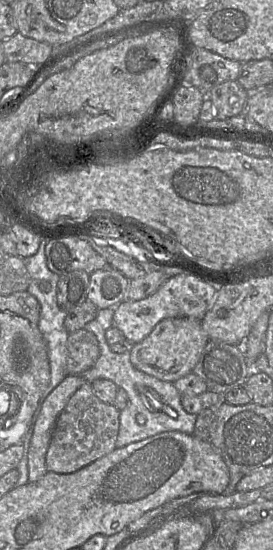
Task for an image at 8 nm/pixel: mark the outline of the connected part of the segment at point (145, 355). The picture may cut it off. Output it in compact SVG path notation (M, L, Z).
M190 317L169 318L160 321L141 342L130 351L131 364L139 371L161 381L175 382L192 372L209 340L201 319Z

